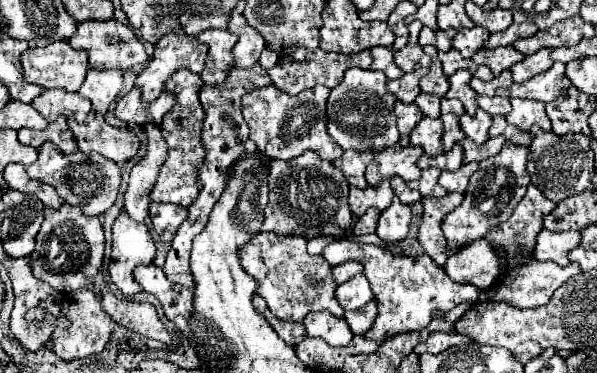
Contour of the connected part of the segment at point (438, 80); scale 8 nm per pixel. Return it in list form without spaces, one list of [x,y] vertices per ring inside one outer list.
[[[424,46],[424,52],[428,54],[428,56],[432,56],[432,66],[430,66],[430,72],[428,72],[428,76],[424,76],[422,80],[420,80],[420,88],[422,88],[422,92],[426,92],[426,94],[436,94],[436,96],[444,96],[446,92],[448,92],[448,78],[446,78],[446,74],[442,72],[442,66],[440,66],[440,60],[436,58],[436,48],[434,46]]]

